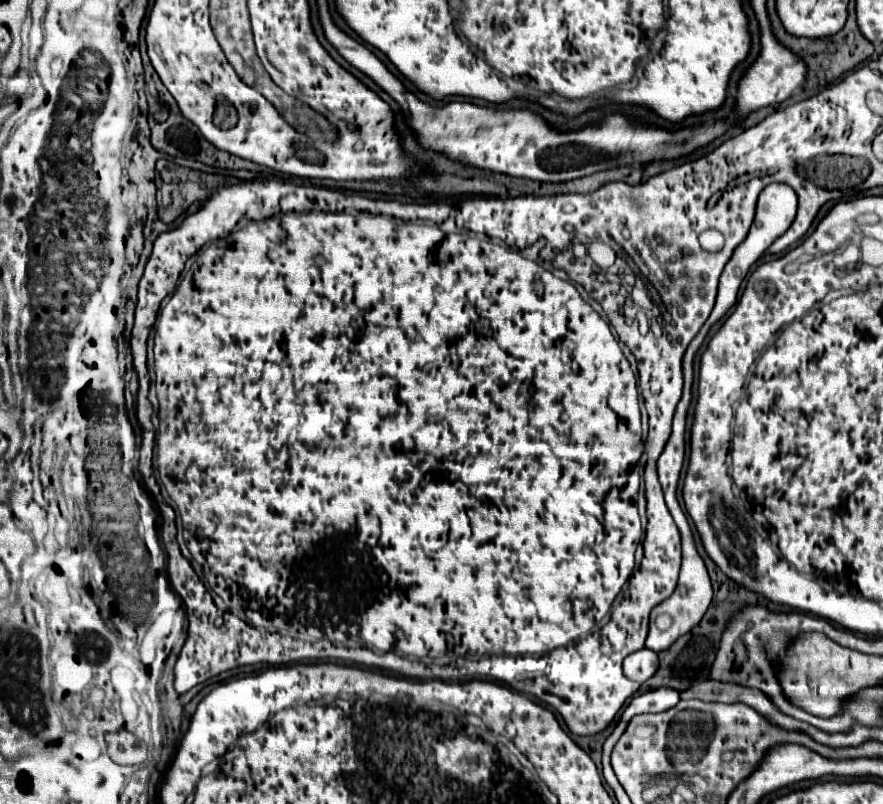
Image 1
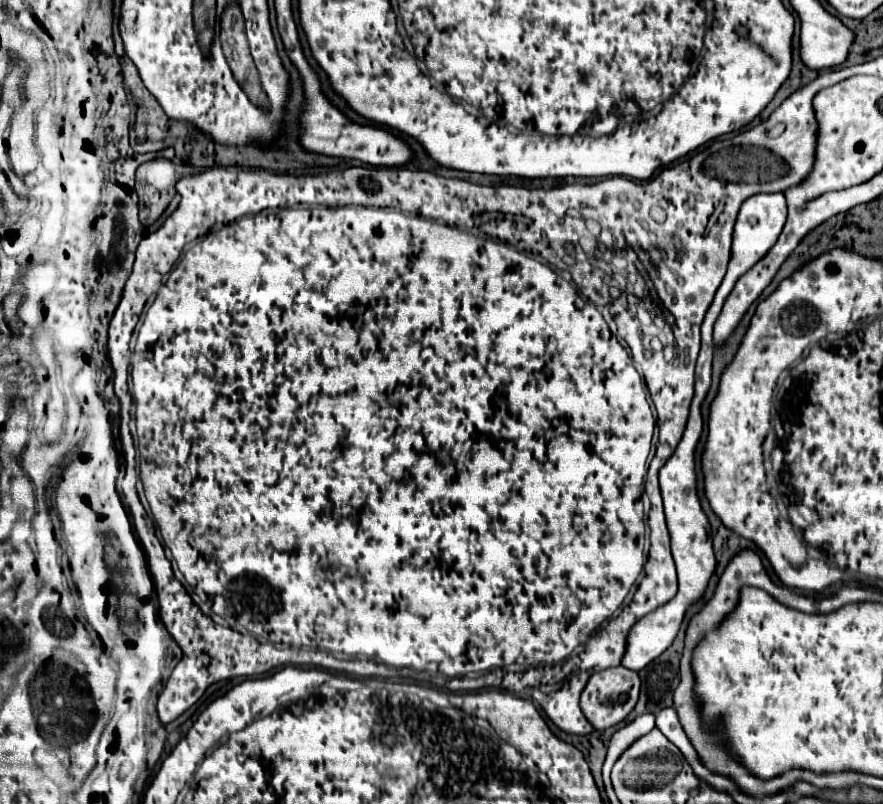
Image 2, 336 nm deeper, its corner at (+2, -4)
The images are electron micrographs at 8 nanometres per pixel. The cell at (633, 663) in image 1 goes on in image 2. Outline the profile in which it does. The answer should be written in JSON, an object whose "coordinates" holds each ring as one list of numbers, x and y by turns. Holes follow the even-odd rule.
{"coordinates":[[624,666,608,668,608,670,592,674,592,678,588,680,588,684,580,696,580,710,582,710,584,718,592,724,594,730,612,728,616,724,620,724,632,712,632,708,638,702,638,692,640,692,640,678,636,672,632,672]]}

